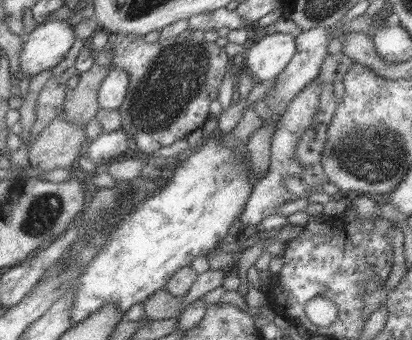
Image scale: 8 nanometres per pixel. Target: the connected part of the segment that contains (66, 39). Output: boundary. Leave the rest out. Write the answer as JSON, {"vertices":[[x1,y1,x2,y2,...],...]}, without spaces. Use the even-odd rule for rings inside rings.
{"vertices":[[49,20,27,34,19,53,21,74,31,77,59,64,76,39,73,26,63,20]]}

